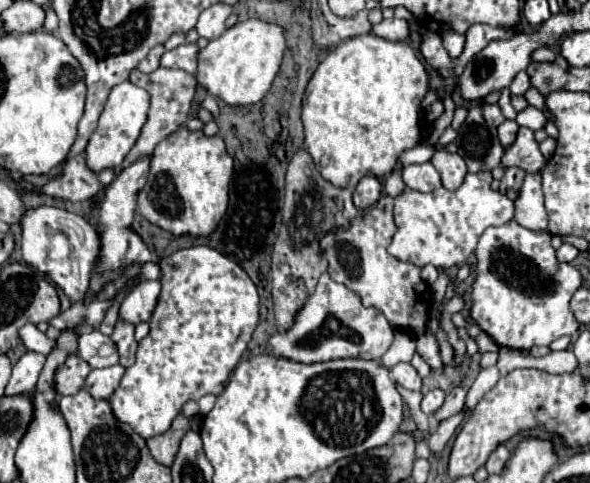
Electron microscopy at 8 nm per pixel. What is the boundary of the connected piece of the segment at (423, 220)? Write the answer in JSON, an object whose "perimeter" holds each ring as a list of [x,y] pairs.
{"perimeter":[[[491,172],[467,174],[457,190],[437,188],[429,194],[405,190],[395,198],[397,234],[389,246],[389,254],[415,266],[433,264],[437,268],[461,266],[473,254],[479,236],[489,226],[503,226],[513,218],[513,202],[501,192],[491,190]]]}

